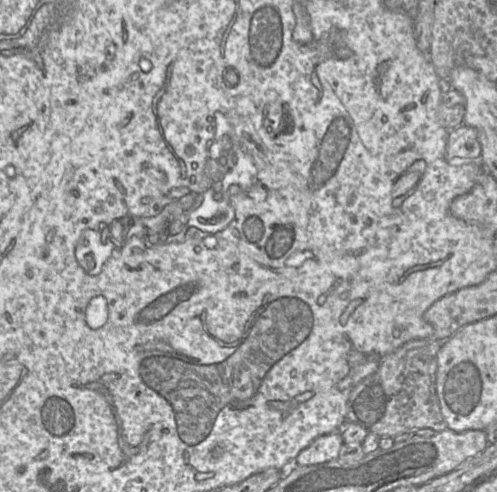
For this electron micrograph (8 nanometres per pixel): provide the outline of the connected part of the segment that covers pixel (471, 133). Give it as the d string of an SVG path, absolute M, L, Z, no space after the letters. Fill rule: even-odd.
M461 124L449 131L445 153L448 162L480 161L481 153L481 144L475 128Z

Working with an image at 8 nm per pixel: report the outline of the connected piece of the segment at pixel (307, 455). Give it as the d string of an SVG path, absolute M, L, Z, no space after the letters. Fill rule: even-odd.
M341 431L319 436L299 452L293 465L308 466L336 460L343 443Z

